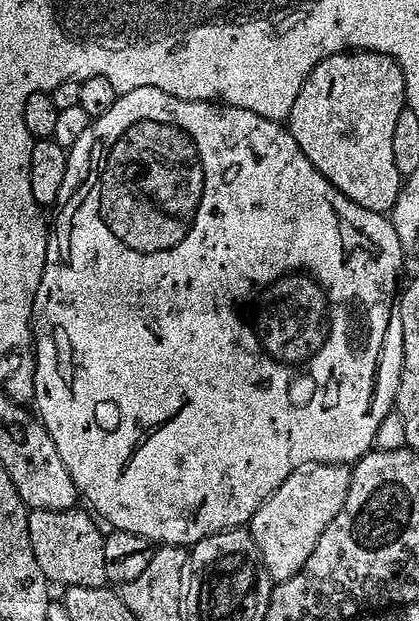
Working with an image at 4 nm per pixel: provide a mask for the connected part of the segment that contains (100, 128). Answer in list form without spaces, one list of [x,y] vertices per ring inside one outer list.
[[[135,87],[125,90],[115,103],[111,103],[111,111],[106,111],[104,115],[90,120],[89,129],[83,131],[83,135],[79,135],[79,140],[67,152],[69,154],[67,175],[63,175],[63,187],[57,196],[57,201],[62,204],[61,210],[57,213],[57,222],[54,225],[52,222],[51,225],[45,270],[39,279],[37,297],[33,301],[31,345],[32,348],[37,348],[37,353],[35,352],[31,388],[33,388],[33,401],[37,404],[36,416],[45,424],[47,435],[51,435],[55,451],[59,451],[63,459],[63,467],[67,467],[67,475],[71,475],[78,494],[84,500],[85,497],[89,500],[88,508],[102,522],[107,521],[113,529],[131,531],[158,546],[192,547],[196,541],[201,541],[207,535],[215,535],[222,529],[248,526],[257,508],[277,490],[283,479],[287,479],[297,470],[310,465],[349,465],[357,462],[364,453],[374,448],[373,431],[381,422],[382,414],[373,410],[373,368],[381,361],[381,348],[385,345],[385,332],[389,329],[389,315],[392,309],[393,312],[395,309],[399,285],[393,280],[401,273],[399,263],[403,256],[399,235],[395,235],[395,227],[389,222],[386,214],[367,211],[367,207],[359,207],[359,203],[347,199],[347,195],[340,193],[314,167],[311,159],[303,155],[299,143],[295,143],[295,139],[284,124],[263,119],[263,115],[255,115],[246,109],[237,109],[234,105],[179,99],[175,95],[167,95],[159,87]]]

